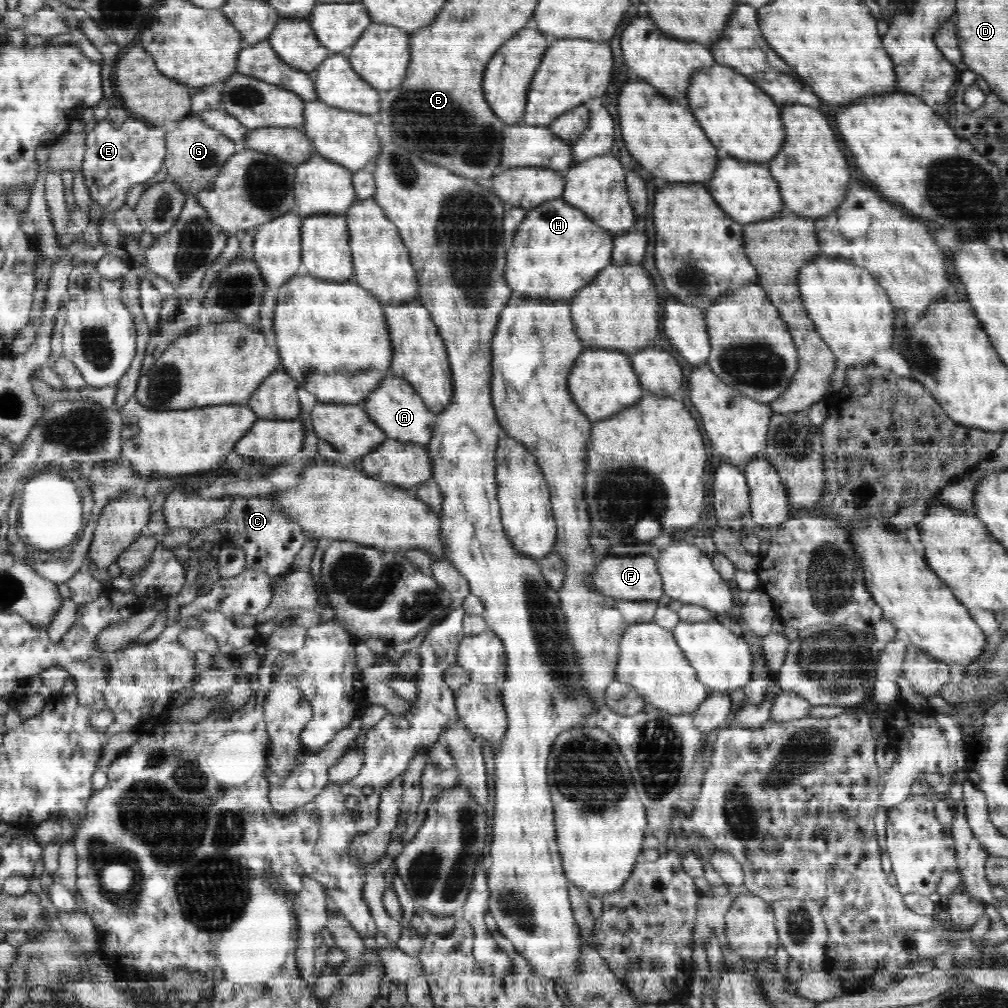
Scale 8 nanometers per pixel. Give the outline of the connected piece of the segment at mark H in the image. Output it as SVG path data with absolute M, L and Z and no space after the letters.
M561 197L547 200L527 211L513 239L513 246L507 252L506 276L508 287L522 296L538 298L544 301L570 300L584 286L591 284L600 271L604 271L612 263L615 237L607 232L602 225L595 221L583 209L568 204Z

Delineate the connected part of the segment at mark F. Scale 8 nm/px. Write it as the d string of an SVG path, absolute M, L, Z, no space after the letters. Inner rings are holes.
M650 554L620 555L606 557L599 561L594 570L594 583L601 593L615 597L615 600L653 600L665 597L663 577L659 573L658 560L650 558Z

